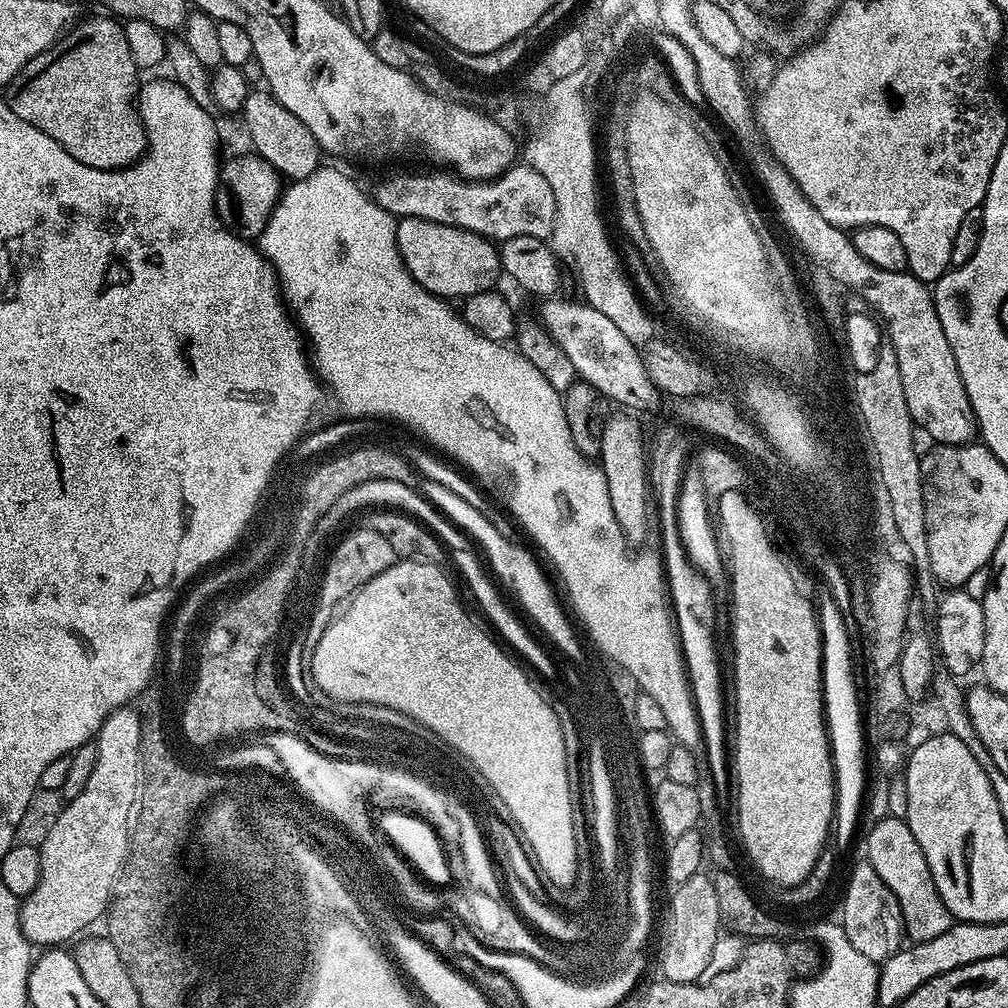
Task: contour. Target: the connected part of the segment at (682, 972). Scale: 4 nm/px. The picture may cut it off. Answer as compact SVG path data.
M703 871L694 873L686 882L675 885L676 893L668 904L668 945L660 956L663 979L679 984L695 984L710 966L714 942L722 935L722 921L718 910L718 894L712 876Z

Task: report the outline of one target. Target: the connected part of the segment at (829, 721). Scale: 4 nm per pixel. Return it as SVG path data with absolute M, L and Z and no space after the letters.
M824 581L814 588L814 606L821 638L821 693L824 697L825 727L828 730L829 752L832 753L833 776L836 780L836 806L833 812L832 840L837 846L852 838L864 792L864 726L862 702L858 700L852 670L852 636L847 632L842 612L832 590Z

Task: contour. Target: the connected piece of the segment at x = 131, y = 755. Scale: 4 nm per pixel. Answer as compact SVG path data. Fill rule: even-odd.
M132 706L114 710L106 718L94 740L98 750L94 774L82 794L63 805L39 846L38 886L20 904L21 932L32 946L63 945L63 940L79 937L88 930L83 928L99 921L108 910L112 888L127 856L130 821L142 788L141 723L140 712Z

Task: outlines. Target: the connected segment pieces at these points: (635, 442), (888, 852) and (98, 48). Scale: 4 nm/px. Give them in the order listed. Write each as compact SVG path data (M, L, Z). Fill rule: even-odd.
M618 412L618 415L603 421L599 461L607 482L607 494L614 510L619 528L629 545L640 546L648 536L648 512L650 516L650 485L648 482L648 448L633 415Z
M886 816L883 819L873 826L866 838L867 863L874 866L882 882L898 898L907 939L911 943L920 943L938 938L950 928L954 917L946 909L937 887L934 886L926 856L914 834L911 834L907 821L901 817Z
M103 15L81 19L52 47L26 62L18 83L11 89L12 93L7 93L6 99L22 122L30 122L30 126L42 130L42 134L50 134L50 138L54 138L54 142L58 142L58 146L78 162L91 168L113 170L129 168L144 155L148 147L148 131L140 116L136 84L138 69L134 58L130 58L130 45L126 42L123 23L111 15Z

